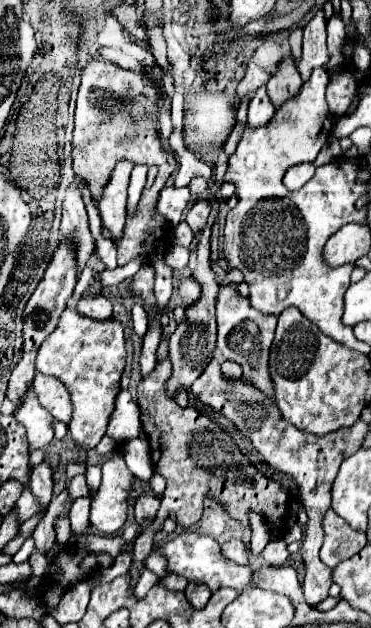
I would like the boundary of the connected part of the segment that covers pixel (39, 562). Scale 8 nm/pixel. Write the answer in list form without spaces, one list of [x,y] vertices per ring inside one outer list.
[[[34,548],[32,554],[30,554],[30,558],[28,558],[28,564],[32,566],[32,578],[38,578],[38,580],[40,580],[40,576],[44,576],[44,572],[46,572],[46,568],[48,568],[46,554],[40,554],[40,552]]]

